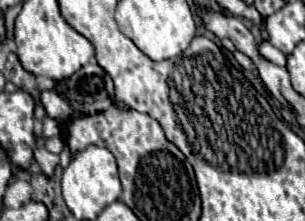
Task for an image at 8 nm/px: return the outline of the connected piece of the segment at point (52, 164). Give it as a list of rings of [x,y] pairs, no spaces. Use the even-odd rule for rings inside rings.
[[[35,137],[35,149],[33,149],[33,153],[35,153],[35,161],[39,163],[41,171],[43,171],[47,177],[53,175],[53,169],[55,169],[57,163],[59,163],[59,155],[53,155],[53,153],[49,153],[49,151],[45,149],[45,139],[43,139],[43,137]]]

